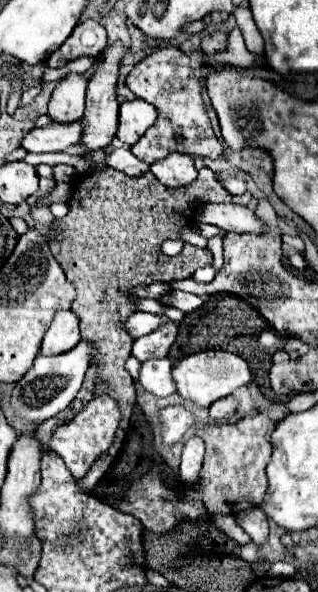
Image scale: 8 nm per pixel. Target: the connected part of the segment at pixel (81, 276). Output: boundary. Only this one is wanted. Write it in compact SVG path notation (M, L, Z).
M207 166L199 170L193 184L179 190L161 186L151 172L127 176L113 168L103 168L85 174L77 182L67 202L67 216L53 222L53 230L61 232L63 238L49 236L49 246L65 276L77 290L71 310L79 318L83 342L93 346L93 358L85 374L85 382L77 398L71 402L69 414L75 418L75 414L79 414L79 410L91 398L101 394L115 398L121 408L121 422L113 444L95 460L85 478L75 480L81 492L91 492L117 458L135 406L133 378L125 370L125 360L131 356L133 344L133 336L125 330L125 322L137 312L135 302L139 300L133 294L133 288L149 286L153 282L175 282L177 278L189 278L199 266L209 266L213 262L211 250L191 246L189 242L183 244L183 252L177 256L165 256L161 252L161 244L165 240L179 238L181 226L193 226L195 208L201 208L207 202L233 202L233 196L221 186L215 172Z

